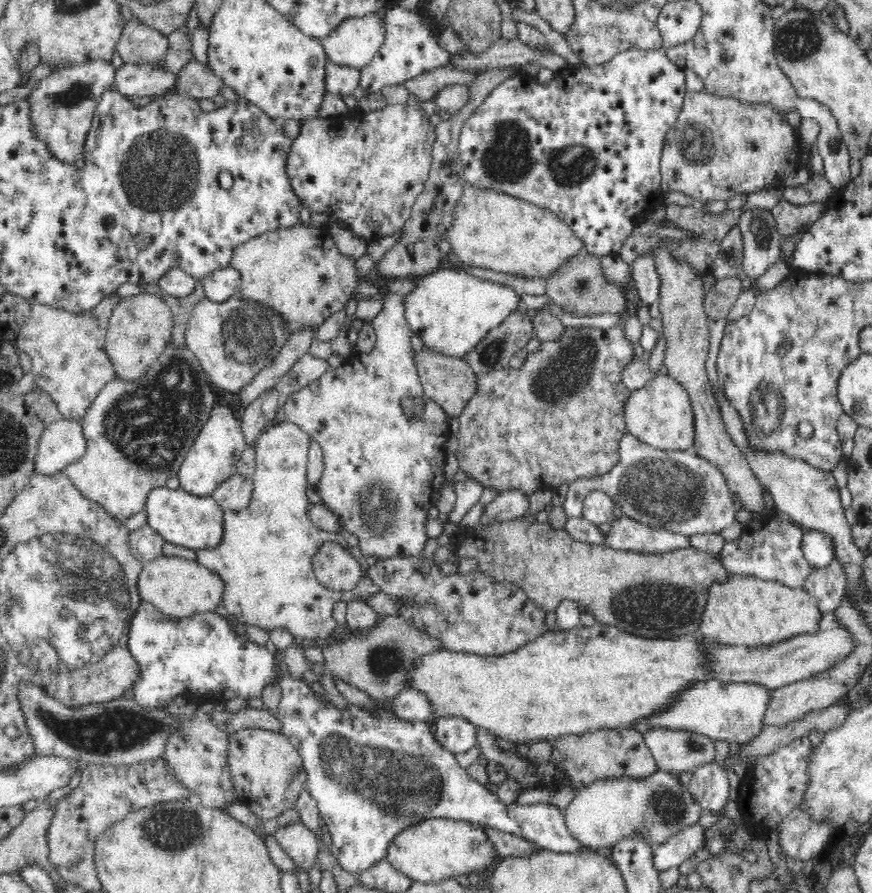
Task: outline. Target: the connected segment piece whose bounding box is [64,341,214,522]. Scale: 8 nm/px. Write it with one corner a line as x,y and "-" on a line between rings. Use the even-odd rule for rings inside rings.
171,341
167,344
164,352
149,365
149,369
138,381
123,381
115,376
108,384
104,385
99,396
96,396
96,400
92,402
92,406
88,408
87,413
81,418
80,425
82,425
83,428
84,439
87,440
85,453
78,460
73,461
72,464
69,464
65,468
65,475
85,497
91,501
95,501
96,504
99,504
100,507
104,508
104,511
106,511
108,515
115,517
118,520
125,522
128,518
142,512
142,510
145,510
148,493
153,488
166,487
168,479
177,475
177,472
180,470
180,465
184,462
190,447
194,444
200,429
211,416
213,412
214,394
212,394
212,390
210,390
208,383
209,382
206,382
206,373
204,373
200,361
196,359
195,353
190,351
188,346
180,347
172,344

